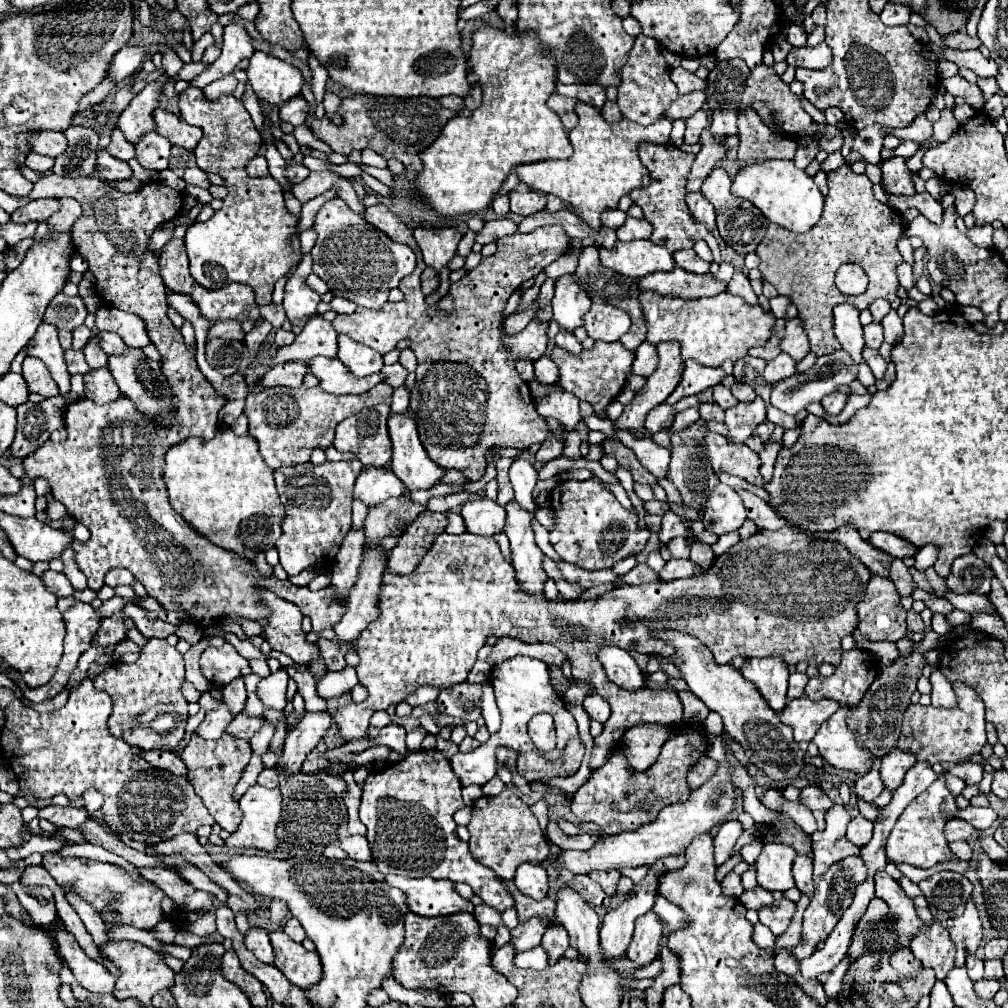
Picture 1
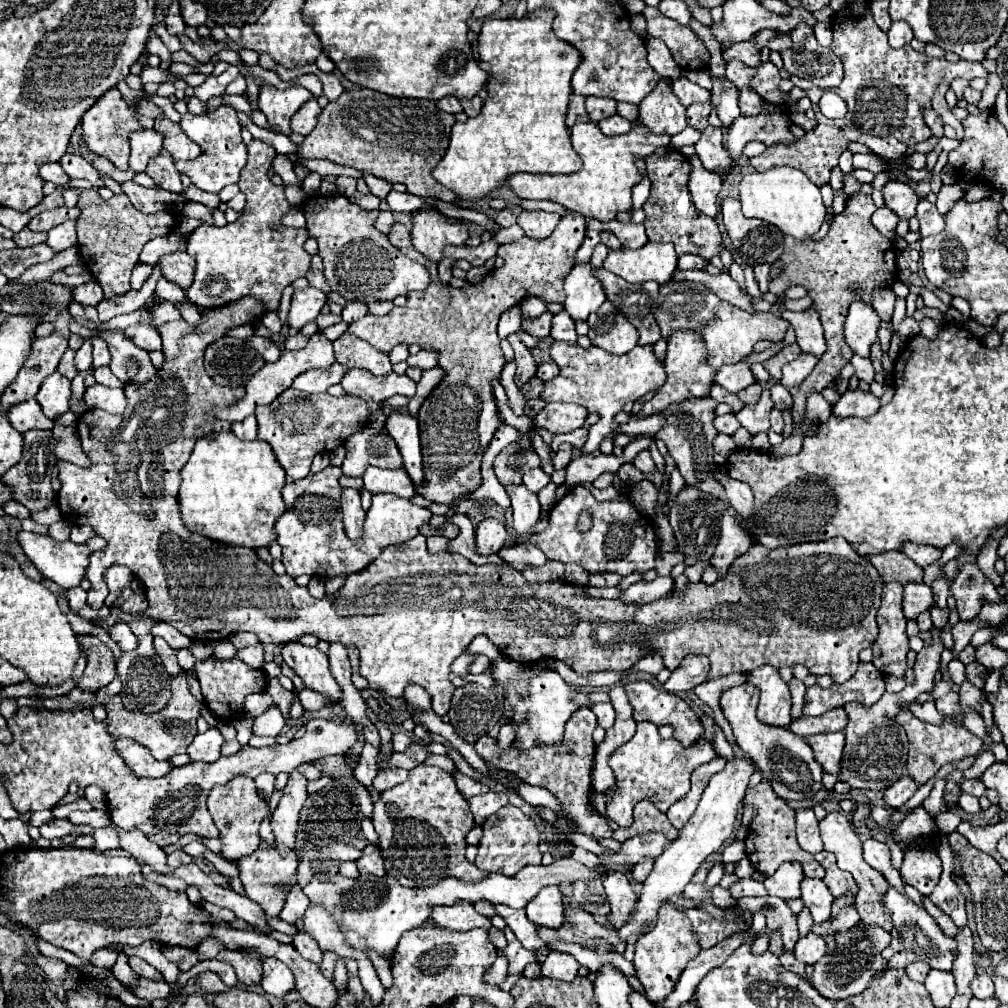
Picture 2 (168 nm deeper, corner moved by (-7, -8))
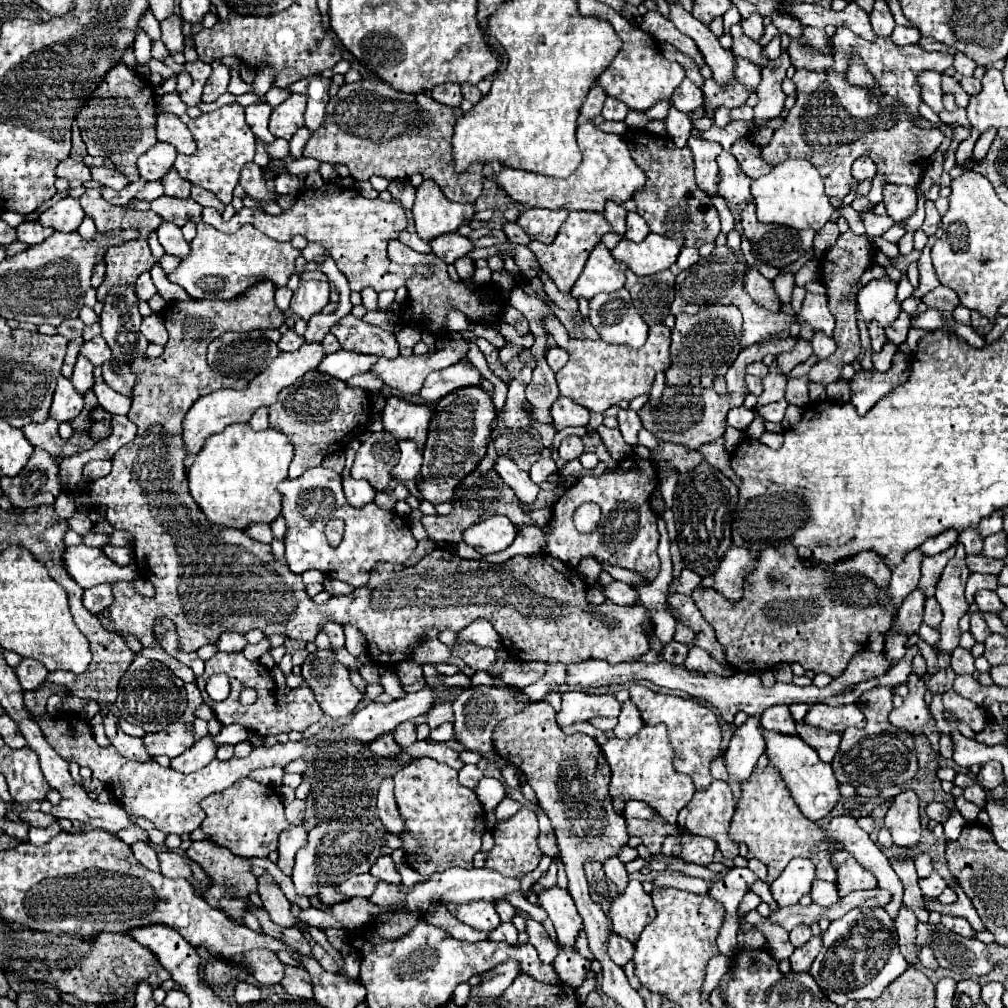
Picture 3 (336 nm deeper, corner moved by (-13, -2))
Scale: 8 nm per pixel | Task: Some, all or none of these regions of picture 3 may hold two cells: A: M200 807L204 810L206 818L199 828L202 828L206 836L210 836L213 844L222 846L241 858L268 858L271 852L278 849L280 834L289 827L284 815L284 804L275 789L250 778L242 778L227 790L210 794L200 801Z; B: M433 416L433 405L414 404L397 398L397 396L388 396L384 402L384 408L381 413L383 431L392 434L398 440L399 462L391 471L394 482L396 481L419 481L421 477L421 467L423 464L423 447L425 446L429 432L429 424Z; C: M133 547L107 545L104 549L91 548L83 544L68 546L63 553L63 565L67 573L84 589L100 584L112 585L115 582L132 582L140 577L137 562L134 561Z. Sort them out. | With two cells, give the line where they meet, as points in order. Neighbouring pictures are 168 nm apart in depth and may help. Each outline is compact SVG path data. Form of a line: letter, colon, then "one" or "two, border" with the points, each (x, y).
A: one
B: two, border (398, 440), (410, 439), (422, 449)
C: two, border (102, 551), (120, 565), (133, 561)

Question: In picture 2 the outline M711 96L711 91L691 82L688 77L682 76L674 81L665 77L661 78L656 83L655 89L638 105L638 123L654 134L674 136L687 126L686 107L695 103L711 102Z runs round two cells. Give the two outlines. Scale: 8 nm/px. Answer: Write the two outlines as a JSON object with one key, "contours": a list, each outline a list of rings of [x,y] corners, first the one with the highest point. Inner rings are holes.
{"contours":[[[[682,76],[679,79],[674,80],[671,88],[684,107],[695,103],[711,102],[711,91],[691,82],[688,77]]],[[[661,78],[638,105],[638,123],[654,132],[674,136],[687,126],[686,107],[672,91],[673,80]]]]}

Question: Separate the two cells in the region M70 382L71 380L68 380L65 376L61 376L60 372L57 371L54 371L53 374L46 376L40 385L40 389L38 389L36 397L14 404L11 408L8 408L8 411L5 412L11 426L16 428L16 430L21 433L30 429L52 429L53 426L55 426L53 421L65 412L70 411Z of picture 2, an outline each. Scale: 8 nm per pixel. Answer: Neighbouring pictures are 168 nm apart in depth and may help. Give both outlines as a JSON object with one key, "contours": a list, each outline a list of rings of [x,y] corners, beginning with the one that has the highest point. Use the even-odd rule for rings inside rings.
{"contours":[[[[54,371],[44,378],[36,394],[36,401],[40,404],[44,416],[55,420],[65,412],[70,411],[69,399],[71,395],[70,382],[60,372]]],[[[35,397],[14,404],[5,413],[11,426],[21,433],[30,429],[49,430],[55,426],[53,420],[44,416],[44,412],[42,412]]]]}

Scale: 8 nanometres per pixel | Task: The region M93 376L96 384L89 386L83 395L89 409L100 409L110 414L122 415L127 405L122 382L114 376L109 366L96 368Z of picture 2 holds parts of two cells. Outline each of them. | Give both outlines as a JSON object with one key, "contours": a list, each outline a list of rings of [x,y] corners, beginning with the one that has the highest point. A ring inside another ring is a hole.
{"contours":[[[[100,366],[99,368],[96,368],[93,376],[96,379],[96,383],[109,386],[109,388],[123,387],[122,382],[120,382],[119,378],[114,376],[109,366]]],[[[100,383],[89,386],[83,398],[89,409],[100,409],[115,415],[122,415],[127,405],[123,387],[109,388]]]]}

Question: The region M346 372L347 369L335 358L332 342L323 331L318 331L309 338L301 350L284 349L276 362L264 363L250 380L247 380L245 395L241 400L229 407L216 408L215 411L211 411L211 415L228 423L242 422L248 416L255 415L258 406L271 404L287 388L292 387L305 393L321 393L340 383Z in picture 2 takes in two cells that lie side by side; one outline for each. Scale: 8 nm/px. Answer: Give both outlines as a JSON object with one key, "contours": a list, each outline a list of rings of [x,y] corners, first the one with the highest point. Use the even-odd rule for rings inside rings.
{"contours":[[[[318,331],[312,335],[306,346],[301,350],[283,350],[280,358],[276,362],[264,363],[256,373],[247,380],[245,395],[229,407],[219,407],[211,411],[211,415],[218,420],[225,420],[228,423],[242,422],[248,416],[255,415],[255,409],[260,405],[268,405],[275,400],[280,393],[291,388],[291,384],[296,376],[312,369],[329,368],[337,362],[332,342],[324,335],[324,332]]],[[[337,361],[329,368],[312,369],[299,374],[291,387],[305,393],[321,393],[340,383],[346,372],[347,369]]]]}

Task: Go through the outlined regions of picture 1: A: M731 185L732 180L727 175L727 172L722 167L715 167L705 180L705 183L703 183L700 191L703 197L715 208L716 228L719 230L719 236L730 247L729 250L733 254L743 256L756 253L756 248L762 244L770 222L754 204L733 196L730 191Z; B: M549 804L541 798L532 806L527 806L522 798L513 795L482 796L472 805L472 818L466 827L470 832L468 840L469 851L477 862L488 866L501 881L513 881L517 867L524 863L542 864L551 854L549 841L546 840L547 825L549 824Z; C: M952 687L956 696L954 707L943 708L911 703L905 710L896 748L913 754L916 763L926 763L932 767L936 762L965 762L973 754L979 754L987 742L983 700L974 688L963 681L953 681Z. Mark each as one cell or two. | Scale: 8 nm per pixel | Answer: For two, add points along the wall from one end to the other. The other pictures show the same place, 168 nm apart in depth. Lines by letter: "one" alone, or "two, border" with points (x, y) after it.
A: one
B: two, border (529, 806), (541, 832), (545, 836)
C: one

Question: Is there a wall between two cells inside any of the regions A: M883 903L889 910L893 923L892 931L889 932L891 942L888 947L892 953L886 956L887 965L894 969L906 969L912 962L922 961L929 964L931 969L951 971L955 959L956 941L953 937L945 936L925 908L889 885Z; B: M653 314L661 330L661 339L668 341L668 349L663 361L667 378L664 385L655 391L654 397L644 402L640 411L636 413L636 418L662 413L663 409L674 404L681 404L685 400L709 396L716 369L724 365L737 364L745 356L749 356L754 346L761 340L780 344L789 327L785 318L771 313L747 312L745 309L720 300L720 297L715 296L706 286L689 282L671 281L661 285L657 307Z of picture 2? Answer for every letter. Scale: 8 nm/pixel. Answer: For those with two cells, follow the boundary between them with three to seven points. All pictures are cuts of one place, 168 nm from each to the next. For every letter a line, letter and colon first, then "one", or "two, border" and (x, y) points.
A: one
B: two, border (667, 340), (679, 329), (696, 331), (702, 337), (705, 346), (706, 362), (715, 369)

